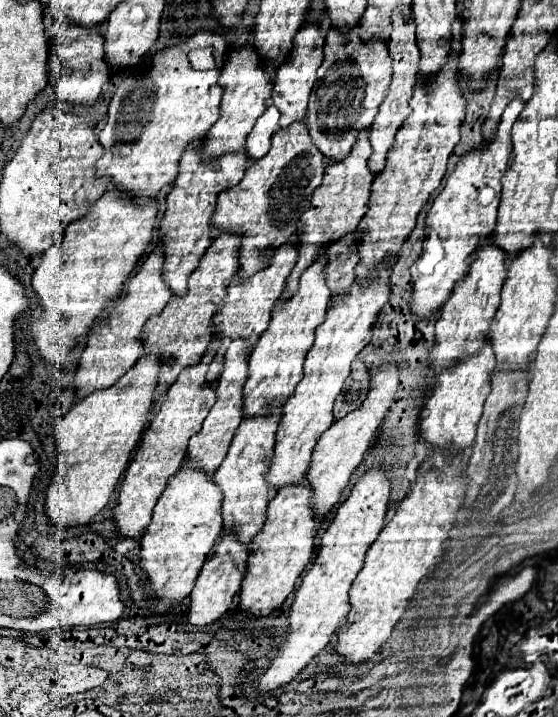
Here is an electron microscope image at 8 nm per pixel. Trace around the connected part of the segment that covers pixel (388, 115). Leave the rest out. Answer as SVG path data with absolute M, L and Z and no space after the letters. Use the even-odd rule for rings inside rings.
M395 17L391 41L389 41L389 53L393 59L393 81L391 81L389 93L381 105L381 111L379 111L373 127L369 129L369 141L373 147L373 155L369 157L369 171L373 175L379 175L385 169L387 153L395 145L395 133L403 127L407 113L411 113L409 99L413 95L413 87L417 85L417 69L419 69L419 49L415 43L415 23L411 19L403 21L403 17Z

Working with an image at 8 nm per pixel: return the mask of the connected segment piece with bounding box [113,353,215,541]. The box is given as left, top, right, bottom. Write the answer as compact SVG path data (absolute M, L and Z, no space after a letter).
M205 353L199 365L187 367L181 371L179 379L169 387L165 399L159 403L159 409L151 421L149 431L143 435L143 443L135 453L131 465L127 467L125 479L121 483L121 493L117 505L113 507L113 521L117 525L117 533L131 539L141 539L143 531L151 521L153 507L159 495L165 491L169 477L177 473L181 467L189 439L199 433L211 405L215 403L215 387L207 383L207 367L213 359L213 353Z

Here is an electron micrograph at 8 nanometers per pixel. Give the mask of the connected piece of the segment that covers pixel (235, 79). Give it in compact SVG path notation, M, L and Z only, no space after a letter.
M241 47L229 53L227 63L219 77L219 87L223 87L221 117L207 135L209 143L203 145L201 161L215 161L227 153L237 153L245 149L245 139L253 129L255 121L263 115L265 101L271 97L271 89L273 89L271 79L267 79L267 73L261 65L261 57L255 53L253 47Z

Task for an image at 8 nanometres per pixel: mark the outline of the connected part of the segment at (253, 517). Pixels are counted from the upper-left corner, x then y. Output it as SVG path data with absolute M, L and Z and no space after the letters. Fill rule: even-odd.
M275 409L273 415L269 417L249 417L243 419L239 425L231 447L229 455L221 463L221 467L215 473L215 483L221 487L223 493L223 503L221 503L221 513L223 513L223 527L227 533L233 533L235 539L243 545L249 545L253 537L259 533L265 521L265 509L275 491L265 481L271 457L273 457L273 447L275 447L275 431L277 423L281 419L281 411Z

